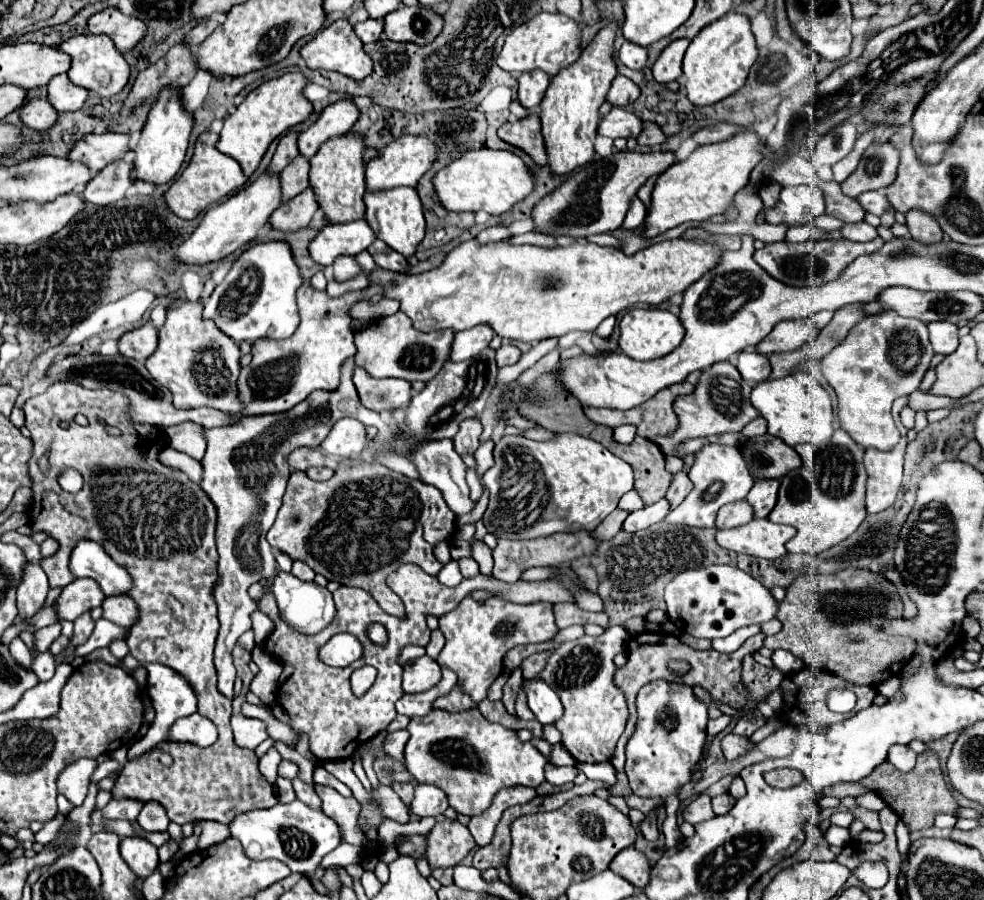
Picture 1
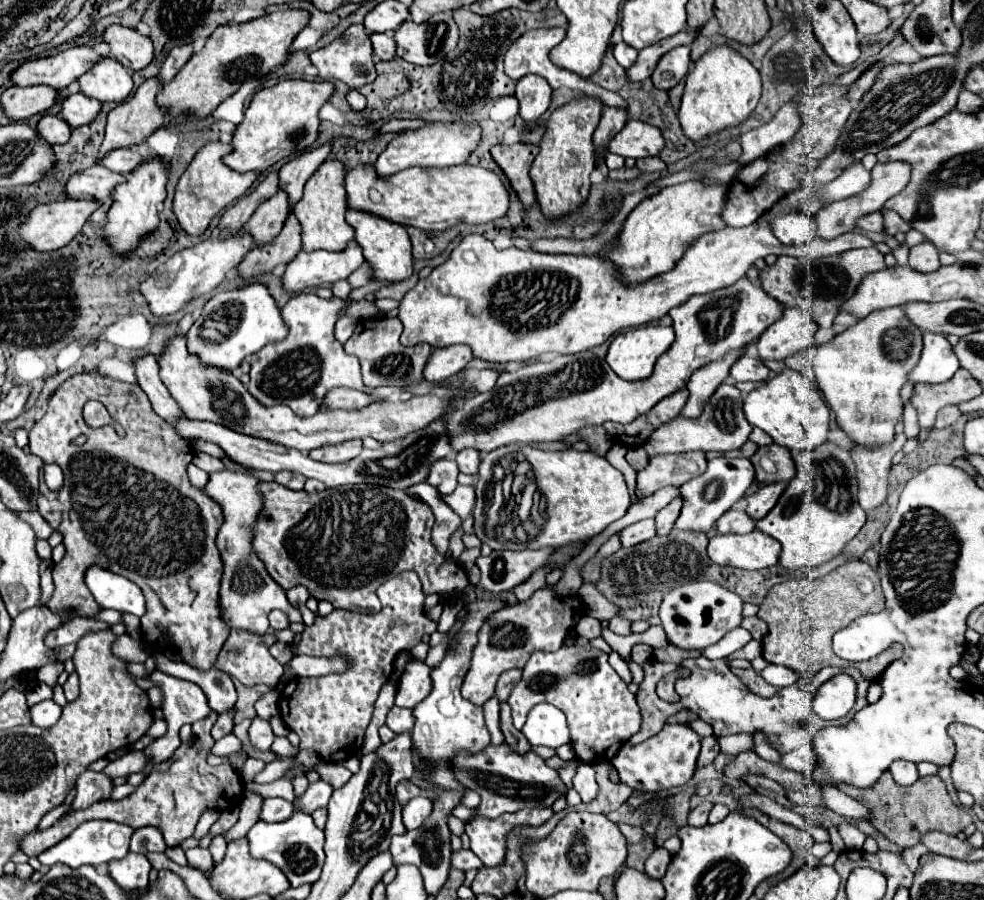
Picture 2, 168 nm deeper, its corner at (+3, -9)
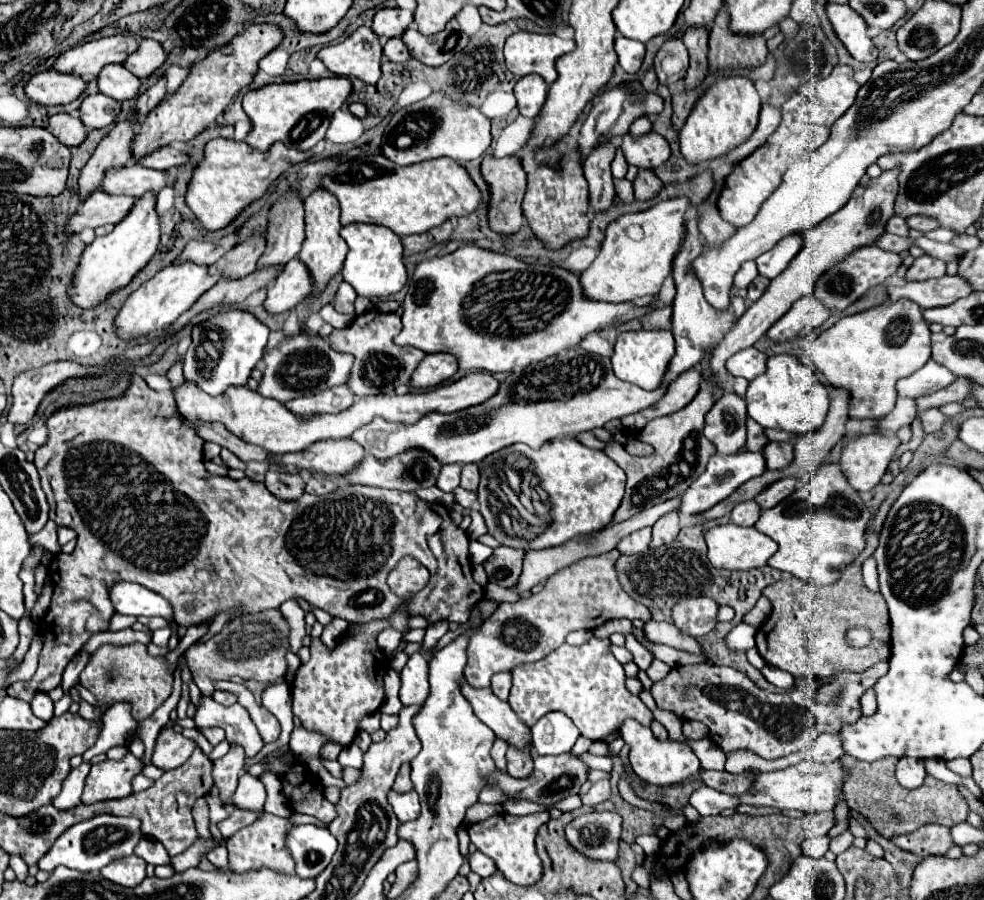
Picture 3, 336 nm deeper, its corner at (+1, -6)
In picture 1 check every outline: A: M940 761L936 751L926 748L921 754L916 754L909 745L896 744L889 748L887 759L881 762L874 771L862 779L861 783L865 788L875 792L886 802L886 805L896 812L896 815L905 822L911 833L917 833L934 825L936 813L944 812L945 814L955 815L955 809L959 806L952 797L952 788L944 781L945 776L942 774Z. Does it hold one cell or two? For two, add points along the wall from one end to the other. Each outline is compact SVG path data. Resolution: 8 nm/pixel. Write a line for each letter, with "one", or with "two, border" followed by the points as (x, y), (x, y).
A: two, border (917, 754), (915, 763), (909, 771), (902, 771), (896, 768), (887, 758)

